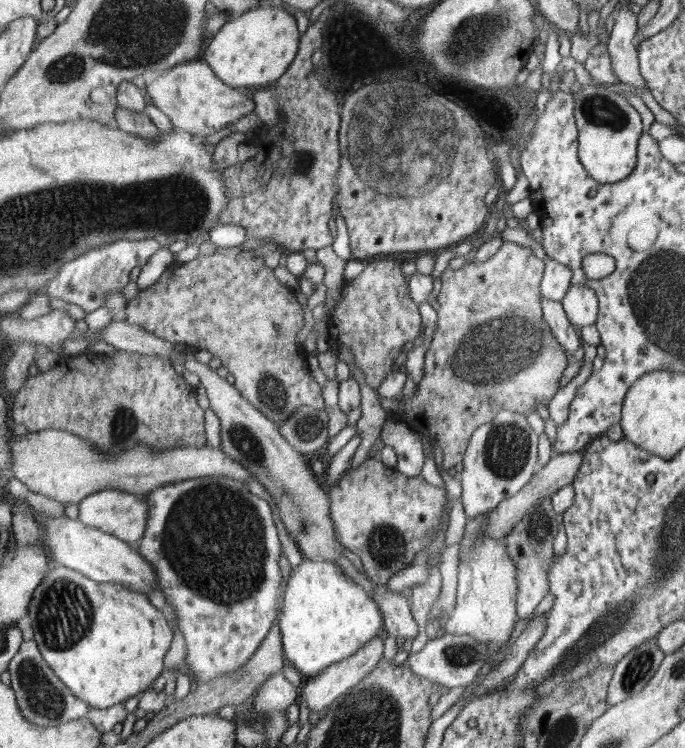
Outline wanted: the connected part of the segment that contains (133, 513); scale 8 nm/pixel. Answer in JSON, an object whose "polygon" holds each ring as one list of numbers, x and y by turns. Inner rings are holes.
{"polygon":[[104,489,79,502,78,520,88,527,102,530,121,539,123,542,138,542,145,535,149,521,149,501,145,494,135,495,129,491,118,489]]}

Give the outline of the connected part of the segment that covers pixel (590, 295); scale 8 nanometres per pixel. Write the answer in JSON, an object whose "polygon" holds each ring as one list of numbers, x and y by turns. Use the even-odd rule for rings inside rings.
{"polygon":[[571,284,561,304,568,320,578,330,597,321,598,298,594,290,583,284]]}

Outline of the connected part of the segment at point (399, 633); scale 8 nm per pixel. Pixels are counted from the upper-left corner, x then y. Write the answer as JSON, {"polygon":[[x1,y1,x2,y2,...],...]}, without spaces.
{"polygon":[[371,582,375,586,376,594,373,598,381,606,382,614,385,614,387,635,395,636,401,641,414,638,418,634,418,626,410,612,410,597,408,594,396,594,388,591,387,584]]}

